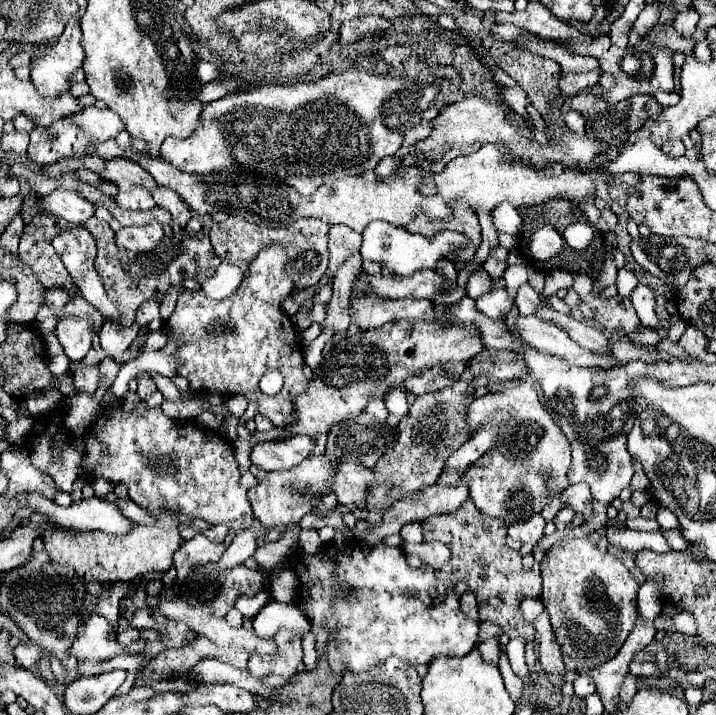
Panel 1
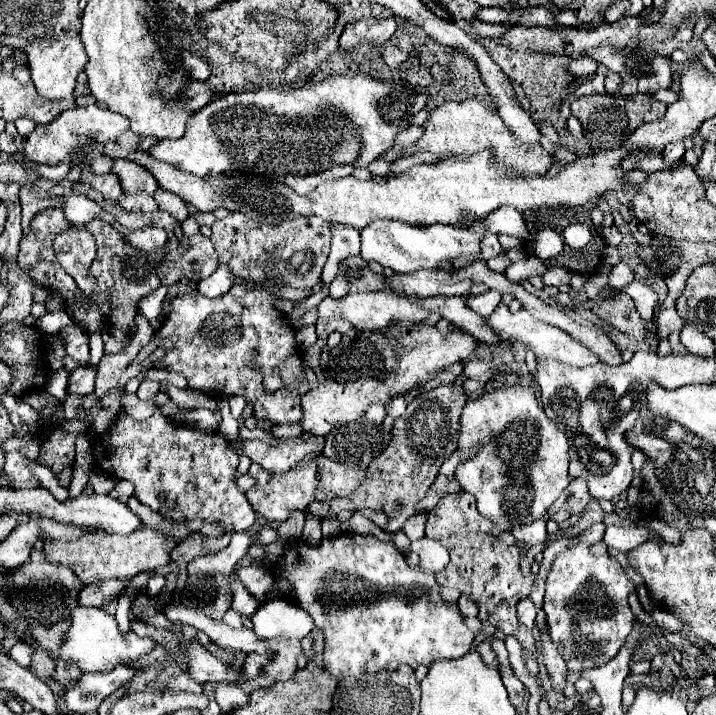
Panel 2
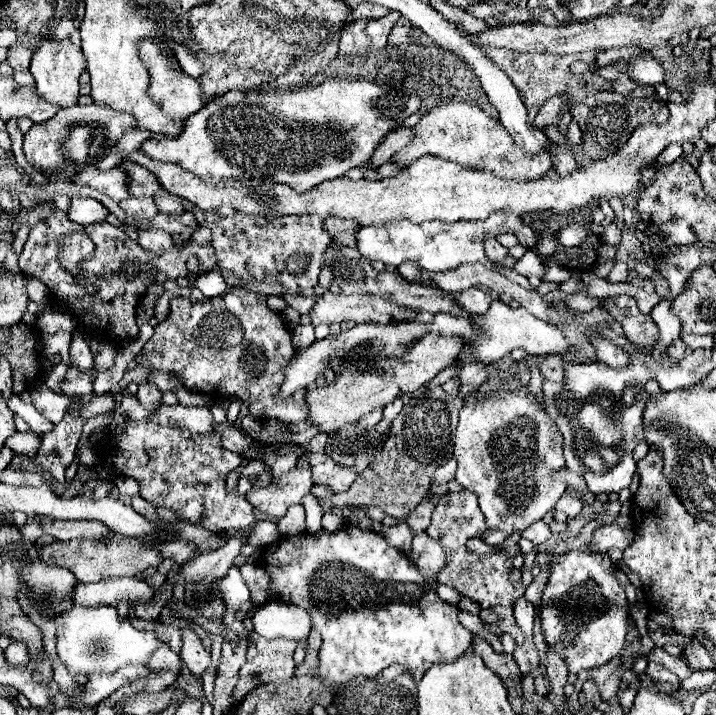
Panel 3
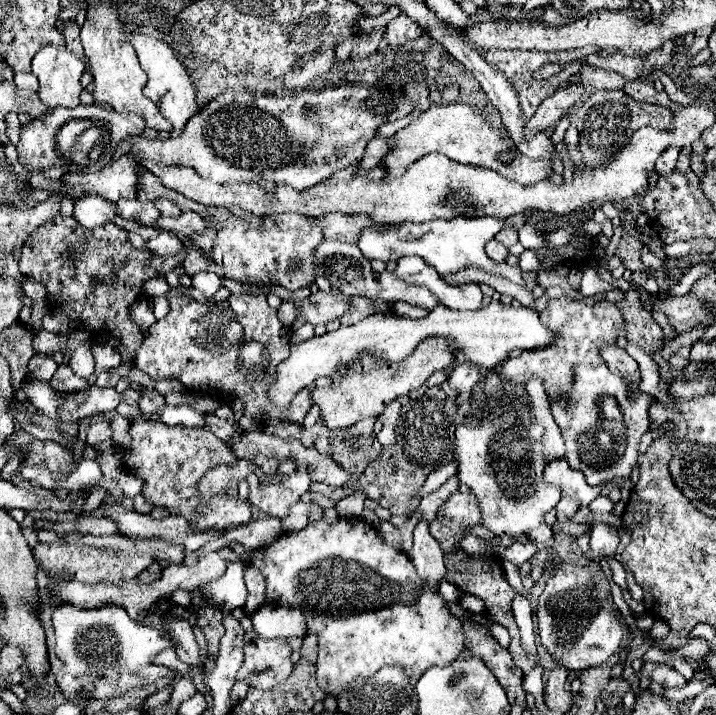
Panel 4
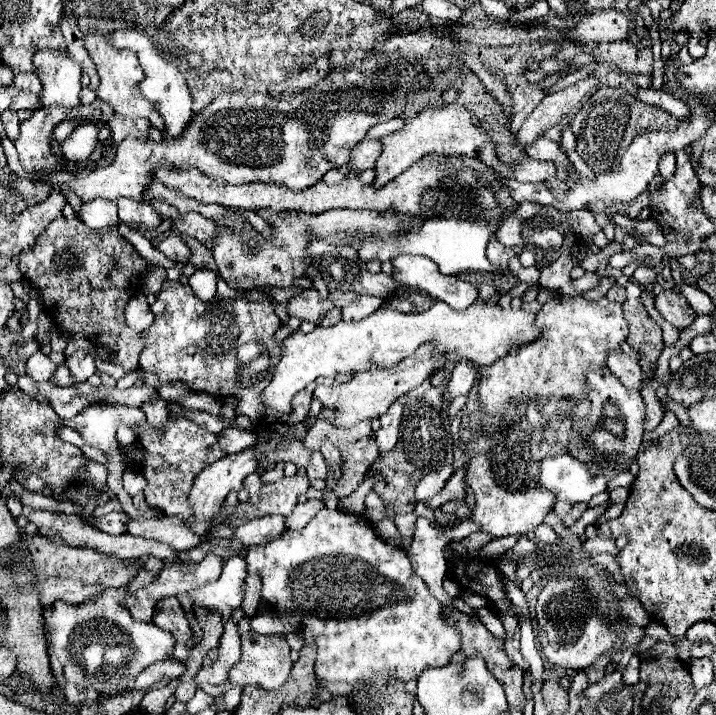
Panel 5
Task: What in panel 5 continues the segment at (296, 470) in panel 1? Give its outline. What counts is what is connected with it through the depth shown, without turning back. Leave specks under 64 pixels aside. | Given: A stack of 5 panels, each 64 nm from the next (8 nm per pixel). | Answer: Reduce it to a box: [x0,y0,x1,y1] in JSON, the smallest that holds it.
[244,474,310,516]

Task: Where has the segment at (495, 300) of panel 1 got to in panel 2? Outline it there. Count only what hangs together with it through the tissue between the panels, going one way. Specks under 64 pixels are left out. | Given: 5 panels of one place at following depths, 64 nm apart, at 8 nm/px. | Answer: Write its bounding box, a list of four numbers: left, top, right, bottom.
[466,290,502,318]

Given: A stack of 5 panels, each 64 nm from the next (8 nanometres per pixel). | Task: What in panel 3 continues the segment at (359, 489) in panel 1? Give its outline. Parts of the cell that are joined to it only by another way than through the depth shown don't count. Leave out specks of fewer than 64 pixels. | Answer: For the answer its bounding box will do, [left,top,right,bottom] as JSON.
[300,452,358,494]

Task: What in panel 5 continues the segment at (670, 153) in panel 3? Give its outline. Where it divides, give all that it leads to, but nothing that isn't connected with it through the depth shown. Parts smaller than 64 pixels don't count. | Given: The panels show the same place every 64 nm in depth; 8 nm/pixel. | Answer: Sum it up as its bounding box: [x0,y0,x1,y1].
[660,154,676,180]

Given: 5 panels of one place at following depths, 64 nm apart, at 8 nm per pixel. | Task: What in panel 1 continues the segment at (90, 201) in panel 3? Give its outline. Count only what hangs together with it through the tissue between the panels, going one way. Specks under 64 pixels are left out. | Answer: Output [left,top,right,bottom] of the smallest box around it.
[40,190,96,224]

